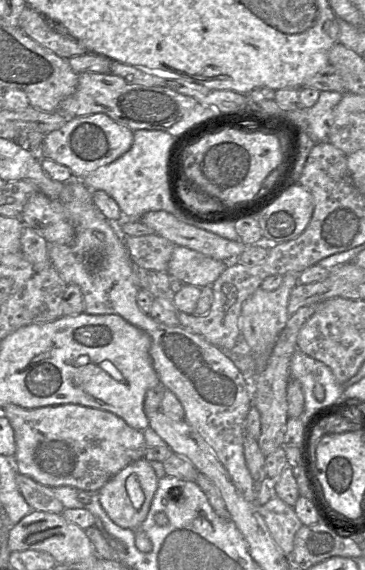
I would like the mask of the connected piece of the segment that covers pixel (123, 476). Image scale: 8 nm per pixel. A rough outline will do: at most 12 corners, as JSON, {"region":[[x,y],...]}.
{"region":[[149,461],[133,462],[100,490],[118,526],[136,531],[143,553],[152,543],[140,526],[158,487]]}

